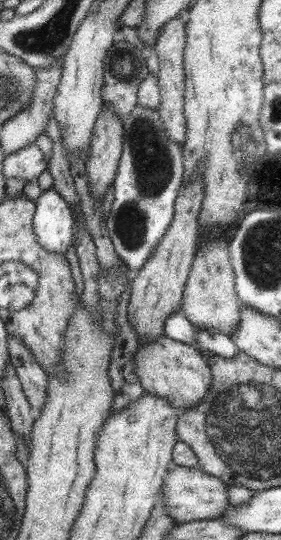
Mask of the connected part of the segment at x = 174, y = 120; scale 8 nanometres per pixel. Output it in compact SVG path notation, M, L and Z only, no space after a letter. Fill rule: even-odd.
M180 18L171 19L163 26L154 48L159 59L159 88L161 89L161 102L156 108L163 117L169 138L179 143L182 147L187 141L187 116L186 116L186 65L183 55L186 53L187 33L186 25Z

